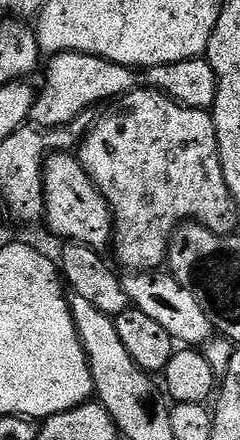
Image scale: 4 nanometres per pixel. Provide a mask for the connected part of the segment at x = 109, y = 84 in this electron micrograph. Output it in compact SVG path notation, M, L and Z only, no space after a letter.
M67 52L54 54L47 67L45 83L36 94L29 113L30 122L38 128L64 128L78 120L81 111L103 100L114 100L136 88L153 88L174 101L195 109L212 108L217 97L217 76L208 58L192 57L179 63L161 64L138 73L130 66L111 63L99 56Z

